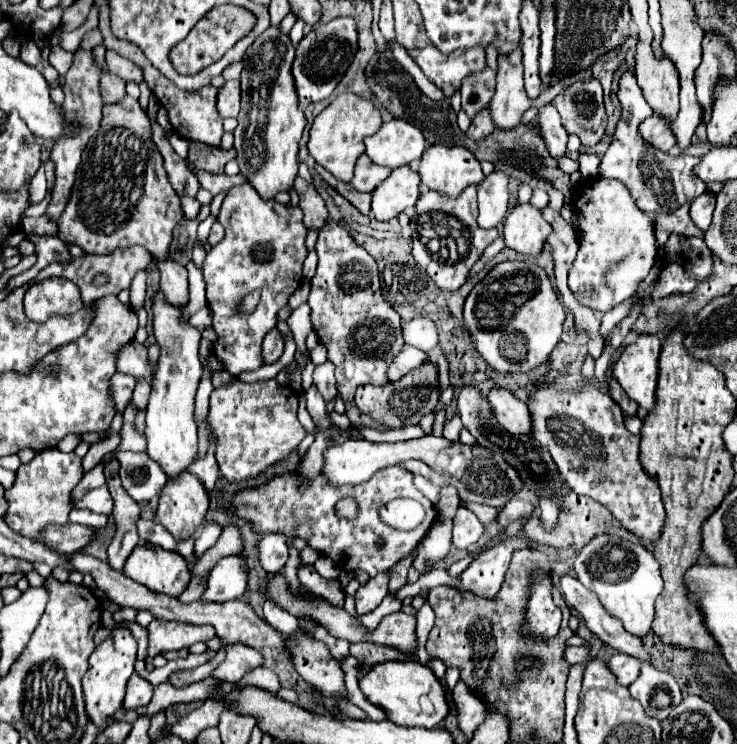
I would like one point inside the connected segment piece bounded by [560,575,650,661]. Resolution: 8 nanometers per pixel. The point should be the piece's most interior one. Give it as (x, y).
(585, 603)

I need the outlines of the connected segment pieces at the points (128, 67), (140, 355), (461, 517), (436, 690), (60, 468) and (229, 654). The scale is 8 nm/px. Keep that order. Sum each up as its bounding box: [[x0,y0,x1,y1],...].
[[104,49,142,83],[116,341,154,379],[452,509,482,549],[360,661,450,727],[4,449,82,541],[212,645,262,683]]

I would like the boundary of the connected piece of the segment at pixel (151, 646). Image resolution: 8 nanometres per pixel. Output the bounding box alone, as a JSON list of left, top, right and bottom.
[148,619,216,657]

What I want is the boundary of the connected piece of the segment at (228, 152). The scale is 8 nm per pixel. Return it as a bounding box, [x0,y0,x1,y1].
[188,141,236,173]

